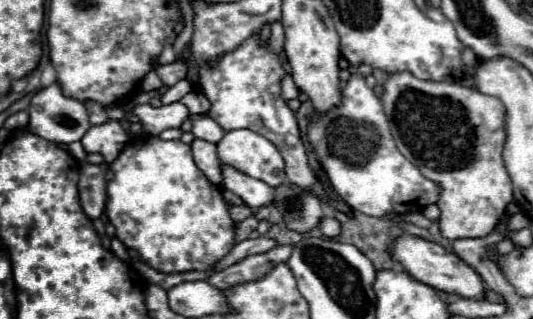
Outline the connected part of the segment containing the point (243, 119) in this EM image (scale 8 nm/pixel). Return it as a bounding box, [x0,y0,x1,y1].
[199,36,321,198]

